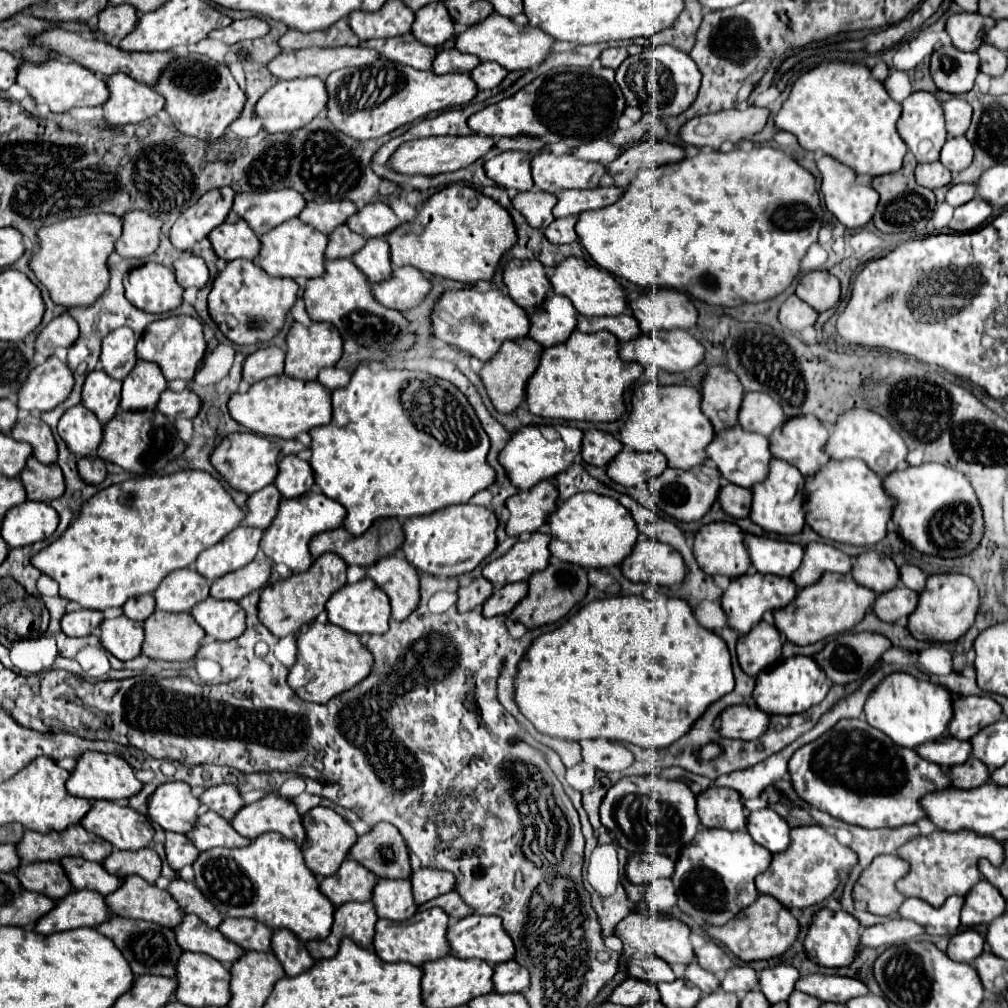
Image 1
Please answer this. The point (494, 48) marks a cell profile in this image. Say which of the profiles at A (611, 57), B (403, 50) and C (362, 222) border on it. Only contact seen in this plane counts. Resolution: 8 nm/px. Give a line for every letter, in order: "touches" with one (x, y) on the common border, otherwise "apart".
A: apart
B: apart
C: apart

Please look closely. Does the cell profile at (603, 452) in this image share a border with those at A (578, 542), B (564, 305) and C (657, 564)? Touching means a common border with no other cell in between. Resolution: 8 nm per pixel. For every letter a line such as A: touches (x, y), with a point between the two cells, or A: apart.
A: apart
B: apart
C: apart

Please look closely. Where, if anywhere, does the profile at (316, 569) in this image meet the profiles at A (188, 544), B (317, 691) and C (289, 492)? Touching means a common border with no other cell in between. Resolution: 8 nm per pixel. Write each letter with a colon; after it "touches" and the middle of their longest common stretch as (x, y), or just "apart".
A: apart
B: touches (305, 627)
C: apart

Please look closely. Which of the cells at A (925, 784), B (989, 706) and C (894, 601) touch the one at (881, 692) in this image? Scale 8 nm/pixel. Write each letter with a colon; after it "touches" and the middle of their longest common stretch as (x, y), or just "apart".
A: touches (886, 734)
B: touches (951, 717)
C: apart

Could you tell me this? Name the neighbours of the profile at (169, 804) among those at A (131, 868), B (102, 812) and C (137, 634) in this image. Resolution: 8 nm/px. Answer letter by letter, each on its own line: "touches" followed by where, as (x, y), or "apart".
A: apart
B: touches (150, 820)
C: apart

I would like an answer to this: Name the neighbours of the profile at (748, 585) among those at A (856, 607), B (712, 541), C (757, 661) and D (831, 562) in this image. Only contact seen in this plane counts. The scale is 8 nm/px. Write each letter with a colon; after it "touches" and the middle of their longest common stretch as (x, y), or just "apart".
A: touches (788, 604)
B: touches (741, 575)
C: touches (752, 628)
D: touches (793, 583)

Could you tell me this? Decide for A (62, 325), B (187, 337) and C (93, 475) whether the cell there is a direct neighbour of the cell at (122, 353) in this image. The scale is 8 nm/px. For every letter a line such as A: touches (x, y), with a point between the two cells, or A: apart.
A: apart
B: touches (135, 347)
C: apart

